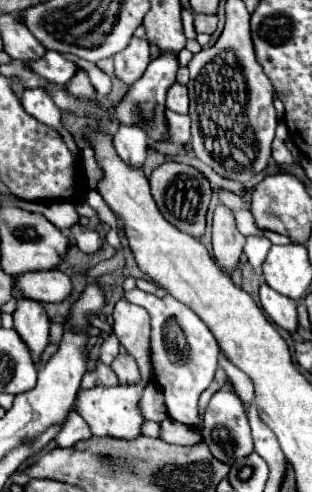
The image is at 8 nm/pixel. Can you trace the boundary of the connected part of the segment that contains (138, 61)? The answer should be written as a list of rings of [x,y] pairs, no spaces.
[[[133,37],[131,43],[123,51],[115,53],[113,59],[115,59],[115,75],[123,83],[133,85],[145,73],[149,61],[151,61],[147,39]]]

